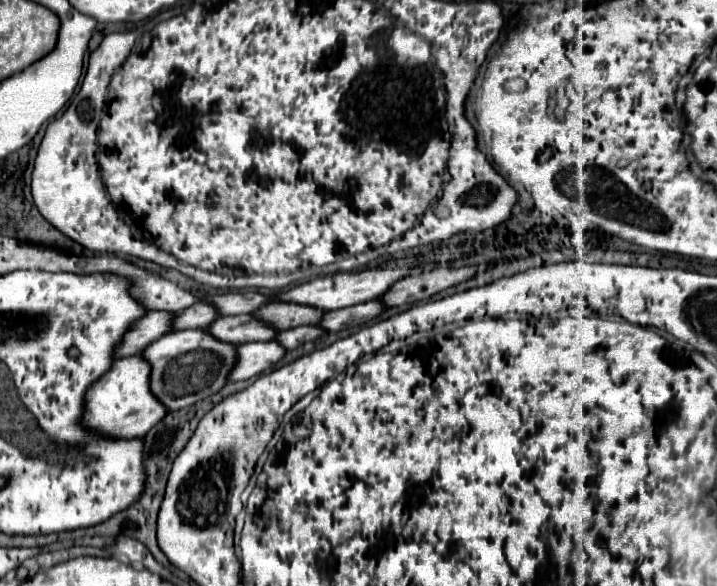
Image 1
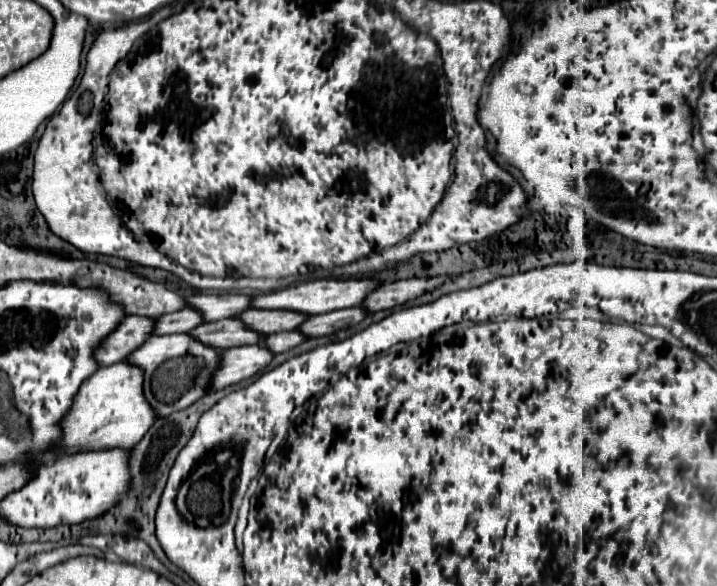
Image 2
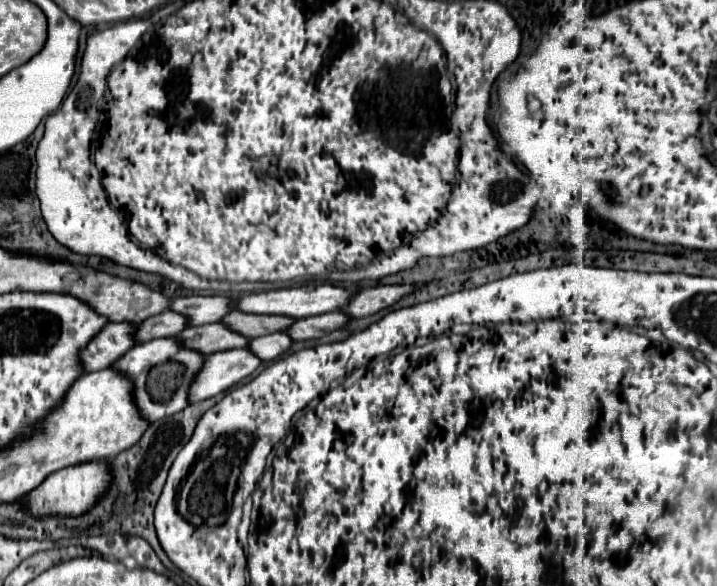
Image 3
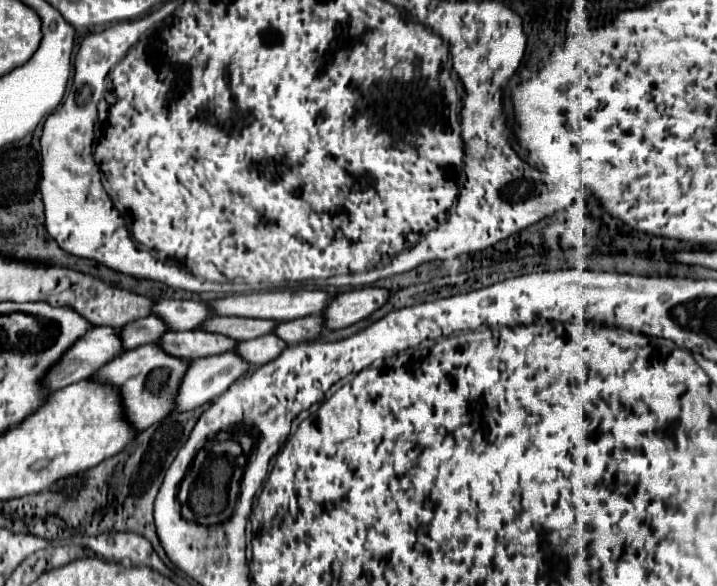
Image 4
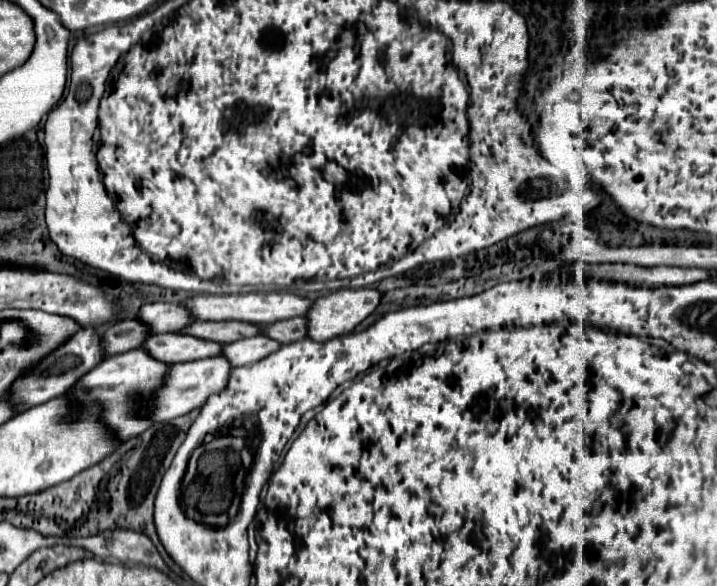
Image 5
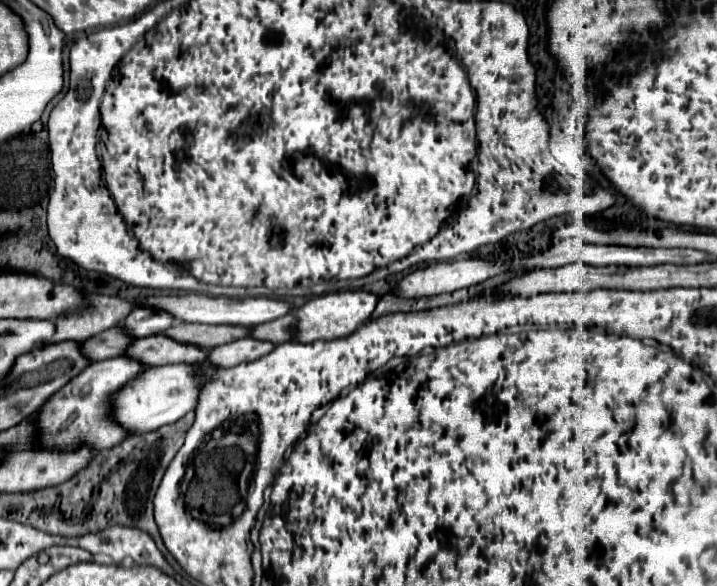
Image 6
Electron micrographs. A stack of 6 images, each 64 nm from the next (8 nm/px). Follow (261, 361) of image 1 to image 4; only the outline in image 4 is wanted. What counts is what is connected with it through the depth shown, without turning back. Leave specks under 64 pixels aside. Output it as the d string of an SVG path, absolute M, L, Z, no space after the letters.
M224 352L208 358L198 358L188 364L182 386L174 398L174 412L194 410L224 394L230 382L238 380L248 370L248 364L234 352Z

